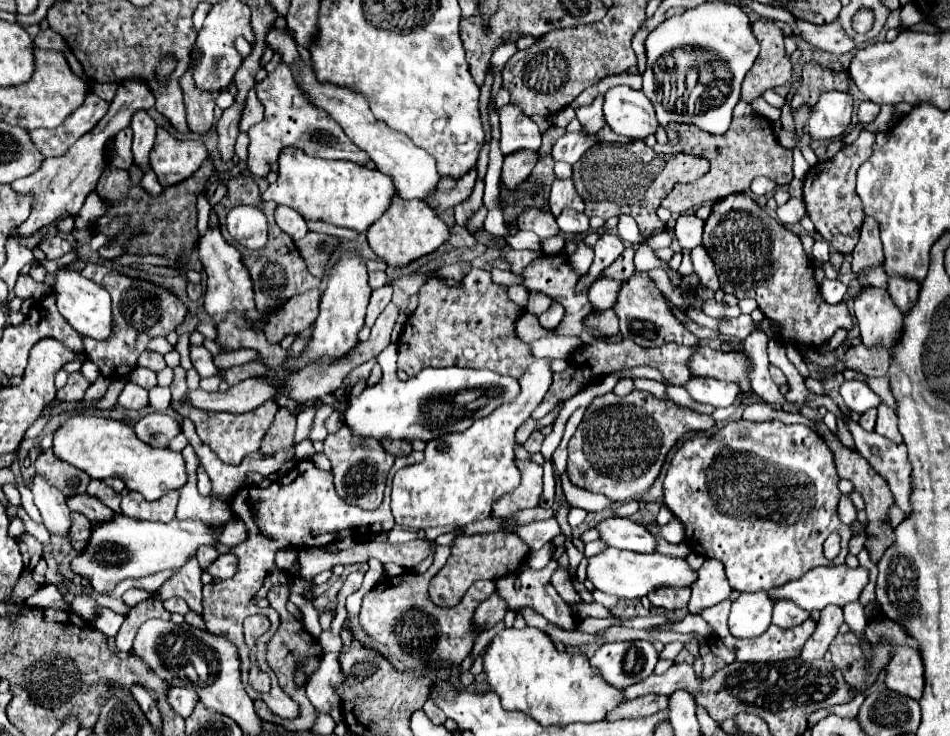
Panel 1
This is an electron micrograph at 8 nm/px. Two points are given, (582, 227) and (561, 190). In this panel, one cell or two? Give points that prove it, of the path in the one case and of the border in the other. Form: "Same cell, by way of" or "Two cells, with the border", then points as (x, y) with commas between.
Two cells, with the border (556, 218), (557, 216), (561, 215), (562, 211), (565, 211), (566, 209), (573, 209), (574, 211), (579, 211), (580, 213), (584, 212)

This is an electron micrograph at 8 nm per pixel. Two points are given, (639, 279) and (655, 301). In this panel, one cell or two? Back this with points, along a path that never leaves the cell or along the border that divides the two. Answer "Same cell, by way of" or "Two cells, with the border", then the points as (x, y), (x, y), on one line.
Same cell, by way of (643, 293)

